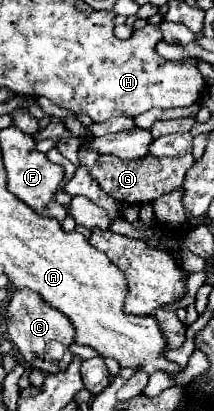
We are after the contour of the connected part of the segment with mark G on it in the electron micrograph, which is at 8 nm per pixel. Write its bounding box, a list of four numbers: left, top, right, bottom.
[91,155,193,207]

